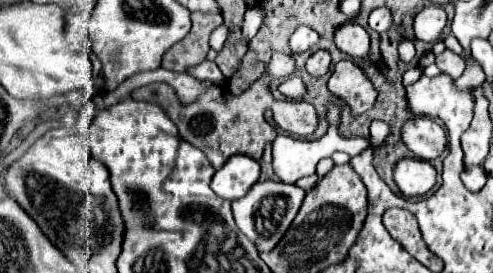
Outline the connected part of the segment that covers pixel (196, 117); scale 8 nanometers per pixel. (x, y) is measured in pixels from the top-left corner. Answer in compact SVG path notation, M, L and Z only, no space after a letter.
M275 54L267 66L267 76L253 83L241 96L233 96L231 92L227 92L227 88L215 86L215 88L209 88L205 94L201 94L197 98L197 102L185 106L179 102L177 92L169 84L153 82L149 86L133 90L131 98L159 104L167 112L167 116L173 120L173 124L177 126L179 136L183 140L187 140L189 144L197 146L199 150L203 150L207 160L211 162L211 166L215 170L219 170L225 164L225 160L233 154L245 154L245 156L259 160L263 154L265 142L275 140L277 130L269 122L265 122L265 118L263 118L263 112L275 102L267 86L269 86L271 78L293 74L293 70L295 70L293 56Z

